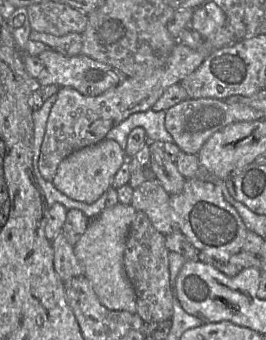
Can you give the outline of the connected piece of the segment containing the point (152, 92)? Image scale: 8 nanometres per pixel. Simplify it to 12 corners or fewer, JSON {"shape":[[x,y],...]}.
{"shape":[[228,25],[199,48],[181,42],[165,66],[97,96],[60,87],[39,169],[106,139],[214,51],[237,41]]}

